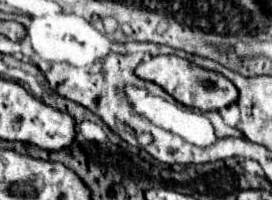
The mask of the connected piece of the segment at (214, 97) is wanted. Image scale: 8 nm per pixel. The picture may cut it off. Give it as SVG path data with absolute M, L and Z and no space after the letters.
M157 55L157 57L145 57L135 73L145 79L145 81L153 81L159 87L163 87L175 101L187 105L187 107L195 107L201 111L219 111L231 103L237 101L237 87L221 73L209 71L209 69L201 69L199 65L179 57L179 55Z

